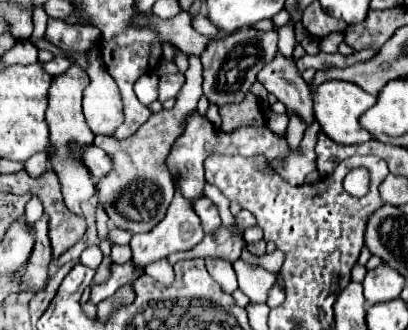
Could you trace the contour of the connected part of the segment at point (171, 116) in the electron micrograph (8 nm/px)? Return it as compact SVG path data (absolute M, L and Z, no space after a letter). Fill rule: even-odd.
M187 56L189 70L185 72L187 82L183 84L181 92L177 94L177 104L171 110L161 110L159 114L153 114L133 136L125 140L117 140L113 136L95 136L93 144L103 148L107 154L113 156L113 170L99 182L97 196L103 204L109 218L115 222L117 228L129 230L133 234L147 232L155 228L163 214L167 212L167 206L173 200L175 186L171 180L169 170L165 168L165 158L175 142L175 138L183 132L183 120L189 112L197 108L197 102L201 98L201 60Z

